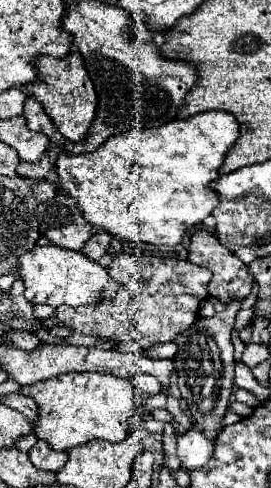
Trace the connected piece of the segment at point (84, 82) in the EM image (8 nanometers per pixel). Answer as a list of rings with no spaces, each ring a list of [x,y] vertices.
[[[71,51],[63,59],[41,55],[35,61],[35,67],[39,71],[39,79],[25,87],[27,95],[35,97],[43,105],[45,113],[51,117],[51,121],[69,141],[73,143],[85,141],[89,135],[89,127],[93,125],[93,119],[97,115],[97,93],[95,93],[93,81],[89,79],[81,53]]]

